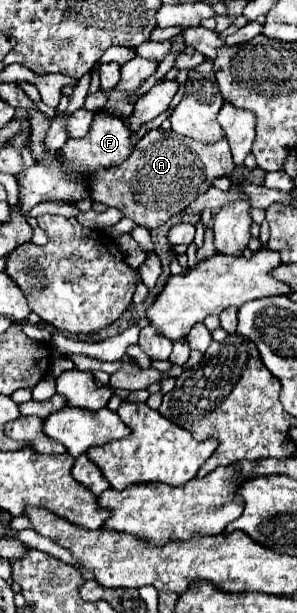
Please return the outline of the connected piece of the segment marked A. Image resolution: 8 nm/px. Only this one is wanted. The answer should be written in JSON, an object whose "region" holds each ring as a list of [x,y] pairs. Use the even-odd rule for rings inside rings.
{"region":[[[150,130],[138,140],[134,154],[116,168],[98,172],[90,196],[94,202],[114,206],[132,218],[138,226],[158,228],[168,218],[180,214],[200,194],[212,188],[216,178],[230,176],[236,168],[226,140],[216,144],[200,144],[172,130]]]}

